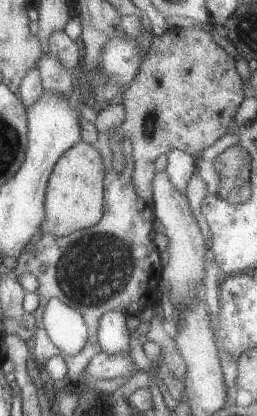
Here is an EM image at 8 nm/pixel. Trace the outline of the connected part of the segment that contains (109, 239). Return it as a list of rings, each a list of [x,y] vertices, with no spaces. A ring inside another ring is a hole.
[[[114,101],[96,114],[93,122],[97,129],[95,145],[104,166],[104,207],[102,217],[96,225],[69,233],[66,236],[54,237],[44,233],[32,242],[26,251],[16,257],[16,281],[20,281],[22,273],[34,275],[38,287],[34,291],[39,302],[31,313],[35,317],[36,331],[29,348],[32,360],[43,364],[59,355],[67,367],[66,379],[70,387],[81,387],[84,384],[85,367],[88,361],[101,352],[97,339],[98,318],[107,311],[120,311],[126,315],[137,316],[142,309],[154,308],[155,297],[158,297],[160,275],[160,257],[152,241],[152,224],[155,221],[149,203],[138,197],[131,179],[133,170],[131,141],[124,137],[120,141],[124,155],[124,169],[116,173],[112,169],[112,153],[110,153],[110,131],[114,127],[122,127],[124,109]],[[50,298],[58,298],[75,307],[82,315],[88,329],[88,341],[73,356],[57,351],[50,341],[43,323],[41,312]]]

